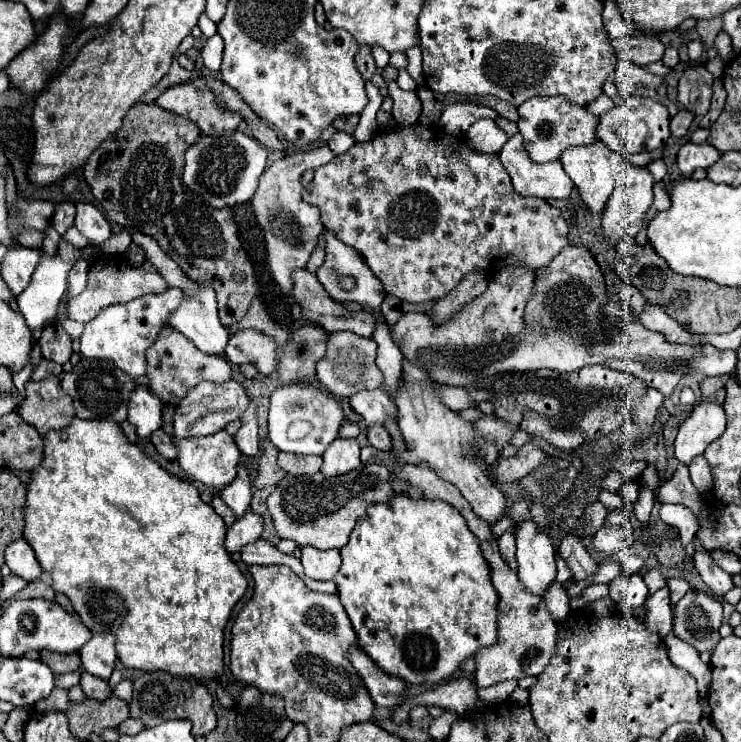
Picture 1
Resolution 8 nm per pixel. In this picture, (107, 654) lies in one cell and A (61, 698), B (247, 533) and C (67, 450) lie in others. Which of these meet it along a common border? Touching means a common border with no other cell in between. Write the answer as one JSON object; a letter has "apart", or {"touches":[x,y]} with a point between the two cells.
{"A":"apart","B":"apart","C":{"touches":[114,636]}}

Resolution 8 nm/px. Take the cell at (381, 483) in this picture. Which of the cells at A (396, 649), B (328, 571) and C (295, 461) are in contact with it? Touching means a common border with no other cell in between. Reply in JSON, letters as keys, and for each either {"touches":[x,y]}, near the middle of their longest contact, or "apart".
{"A":{"touches":[365,514]},"B":{"touches":[319,548]},"C":{"touches":[303,474]}}

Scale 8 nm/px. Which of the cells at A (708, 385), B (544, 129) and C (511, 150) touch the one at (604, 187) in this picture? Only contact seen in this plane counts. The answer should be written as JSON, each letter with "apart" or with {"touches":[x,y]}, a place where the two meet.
{"A":"apart","B":{"touches":[576,145]},"C":{"touches":[567,174]}}

